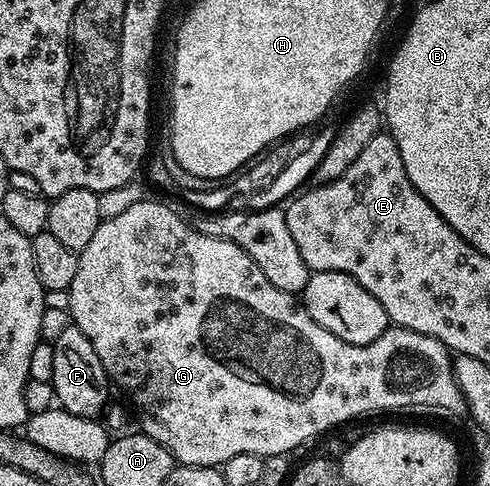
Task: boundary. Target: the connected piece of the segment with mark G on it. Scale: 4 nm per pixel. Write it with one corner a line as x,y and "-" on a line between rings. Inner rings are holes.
145,200
138,204
133,204
130,208
119,213
118,216
110,216
105,218
98,224
98,232
94,232
94,236
90,239
90,244
86,244
86,248
79,251
78,254
78,272
74,276
74,284
70,284
70,288
66,291
68,298
68,310
72,313
70,318
71,325
76,326
86,335
86,340
90,340
90,344
94,344
94,352
98,352
98,360
102,360
102,368
109,376
111,385
116,386
120,390
125,390
128,393
128,398
132,401
132,406
136,409
136,418
140,421
139,429
146,435
150,436
150,440
158,440
158,444
162,444
162,448
166,448
166,452
170,452
177,463
182,466
214,466
217,468
223,467
226,460
230,460
233,456
238,456
242,452
254,452
254,456
262,456
269,458
275,454
291,455
292,450
299,448
303,442
308,442
311,438
316,438
319,434
327,432
331,426
340,426
343,422
348,422
351,418
356,418
359,414
368,414
371,410
408,410
411,406
421,406
424,410
461,410
465,409
464,397
456,383
454,376
454,368
452,367
454,358
448,347
443,346
438,340
434,340
434,336
422,336
422,332
410,332
401,326
392,326
386,332
382,332
382,336
378,336
378,340
374,340
370,344
363,346
362,344
346,344
342,340
338,340
338,336
334,336
334,332
326,332
326,328
322,328
322,324
312,319
310,312
306,312
306,308
302,305
301,299
295,294
287,294
282,292
282,288
274,288
274,284
270,284
270,280
266,280
266,275
263,274
262,268
258,268
258,264
254,264
254,260
250,260
250,256
246,252
242,252
242,248
238,248
238,244
234,244
225,238
218,236
210,236
206,232
197,230
195,225
183,222
170,207
164,202
151,202

